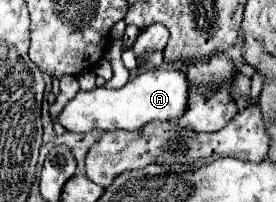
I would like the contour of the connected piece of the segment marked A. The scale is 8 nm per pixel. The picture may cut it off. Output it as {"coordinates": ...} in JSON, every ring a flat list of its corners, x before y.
{"coordinates":[[171,66,143,70,119,90,97,86,91,92,79,90,67,106,57,114,57,122,71,132,91,132,91,130,131,130,137,132,143,124,151,120,173,120,185,112,187,104,187,78]]}

